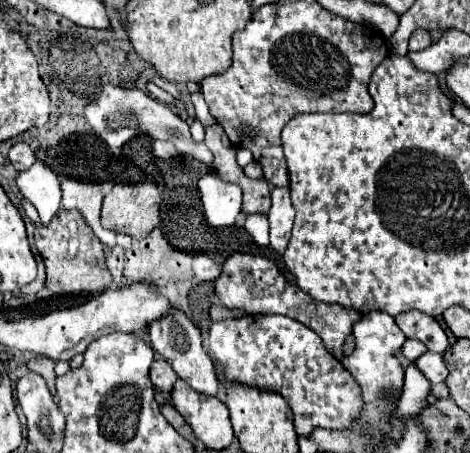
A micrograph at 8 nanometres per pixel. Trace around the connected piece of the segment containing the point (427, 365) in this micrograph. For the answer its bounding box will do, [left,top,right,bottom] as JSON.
[413,352,447,384]

